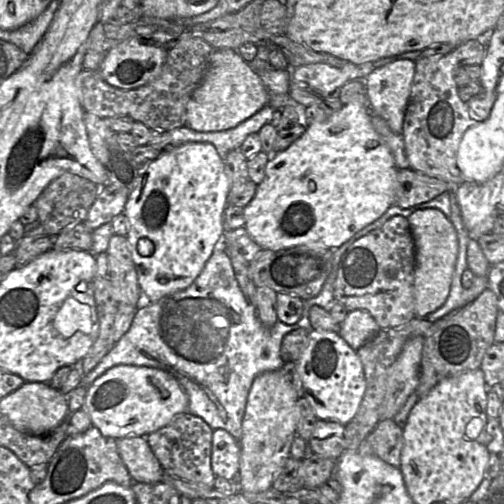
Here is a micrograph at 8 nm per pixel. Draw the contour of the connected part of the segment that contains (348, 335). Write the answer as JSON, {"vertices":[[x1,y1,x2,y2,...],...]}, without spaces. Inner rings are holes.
{"vertices":[[366,310,349,311,341,323,340,336,354,349,358,350,381,329]]}

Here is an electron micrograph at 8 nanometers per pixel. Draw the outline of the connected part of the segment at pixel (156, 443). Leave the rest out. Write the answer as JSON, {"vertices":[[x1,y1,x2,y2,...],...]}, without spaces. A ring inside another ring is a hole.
{"vertices":[[186,411,168,425,147,435,146,441,165,473,190,483,214,488,215,475,211,469,212,432,203,419]]}

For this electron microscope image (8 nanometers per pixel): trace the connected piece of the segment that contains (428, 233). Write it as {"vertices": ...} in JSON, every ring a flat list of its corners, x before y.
{"vertices":[[437,208,414,211,408,221,415,243,414,301,418,317,438,309,447,299,458,255,458,239,451,220]]}

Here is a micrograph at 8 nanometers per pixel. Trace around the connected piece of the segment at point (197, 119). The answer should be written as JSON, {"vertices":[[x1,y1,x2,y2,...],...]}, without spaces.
{"vertices":[[217,48,212,51,202,82,193,92,186,110,186,126,198,132,217,132,236,127,268,105,270,92,261,77,245,61,237,49]]}

